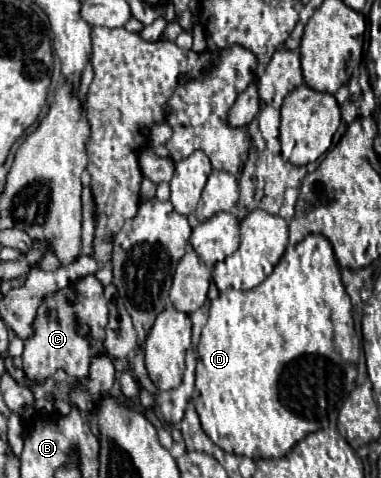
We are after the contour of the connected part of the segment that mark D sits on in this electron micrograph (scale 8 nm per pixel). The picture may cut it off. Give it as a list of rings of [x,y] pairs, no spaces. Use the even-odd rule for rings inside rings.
[[[310,234],[306,236],[300,244],[296,244],[294,248],[288,248],[284,252],[284,256],[280,258],[280,262],[276,264],[274,272],[256,288],[240,292],[240,290],[226,290],[222,292],[216,300],[212,300],[210,304],[210,314],[208,314],[208,322],[202,328],[202,338],[198,344],[198,368],[196,368],[196,394],[194,394],[194,404],[196,404],[196,412],[200,416],[202,428],[204,432],[210,436],[210,440],[214,444],[218,444],[224,452],[236,454],[236,456],[248,456],[252,460],[258,458],[282,458],[286,456],[286,452],[290,452],[290,448],[302,440],[304,436],[308,436],[310,432],[316,430],[326,430],[326,428],[334,428],[336,426],[336,418],[338,412],[342,408],[342,402],[346,400],[346,396],[354,390],[354,378],[356,378],[356,364],[360,358],[360,350],[356,343],[356,332],[354,328],[354,320],[352,320],[352,304],[350,304],[350,296],[346,294],[342,282],[340,282],[340,270],[332,252],[332,244],[320,236],[320,234]],[[338,402],[338,408],[334,410],[334,420],[328,422],[328,410],[332,410],[332,404]]]

